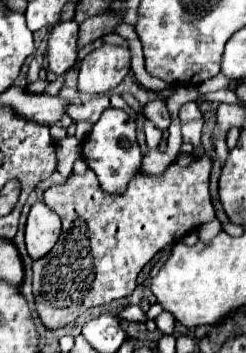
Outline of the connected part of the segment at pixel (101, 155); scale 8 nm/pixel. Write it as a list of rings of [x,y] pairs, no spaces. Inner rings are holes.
[[[117,108],[103,110],[101,118],[93,124],[89,136],[83,140],[83,158],[87,166],[97,174],[99,184],[107,192],[123,192],[125,184],[129,184],[131,176],[141,170],[141,148],[135,138],[135,120]]]

